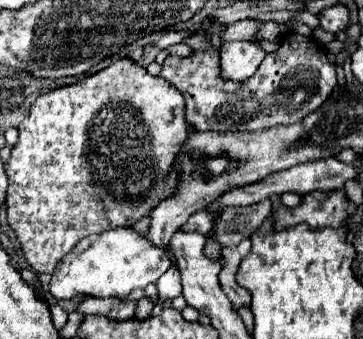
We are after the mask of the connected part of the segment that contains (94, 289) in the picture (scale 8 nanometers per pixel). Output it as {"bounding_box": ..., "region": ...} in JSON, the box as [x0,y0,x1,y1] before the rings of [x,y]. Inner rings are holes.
{"bounding_box":[50,227,170,319],"region":[[[118,227],[104,231],[100,235],[90,235],[82,239],[56,267],[52,273],[50,293],[56,299],[72,299],[76,295],[92,295],[86,297],[78,305],[78,313],[82,315],[104,315],[110,319],[132,319],[136,313],[138,301],[122,301],[130,291],[138,287],[146,287],[148,283],[156,283],[158,277],[170,267],[166,247],[156,247],[152,241],[138,233],[134,227]],[[112,297],[112,299],[100,299]]]}

